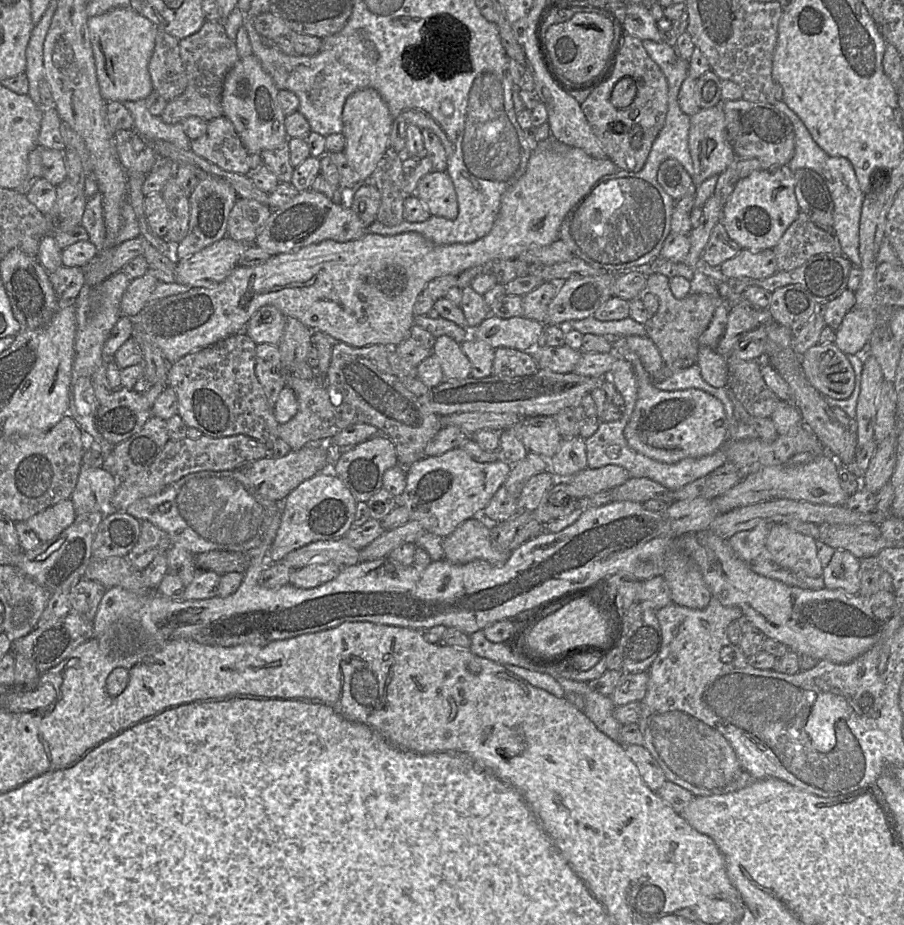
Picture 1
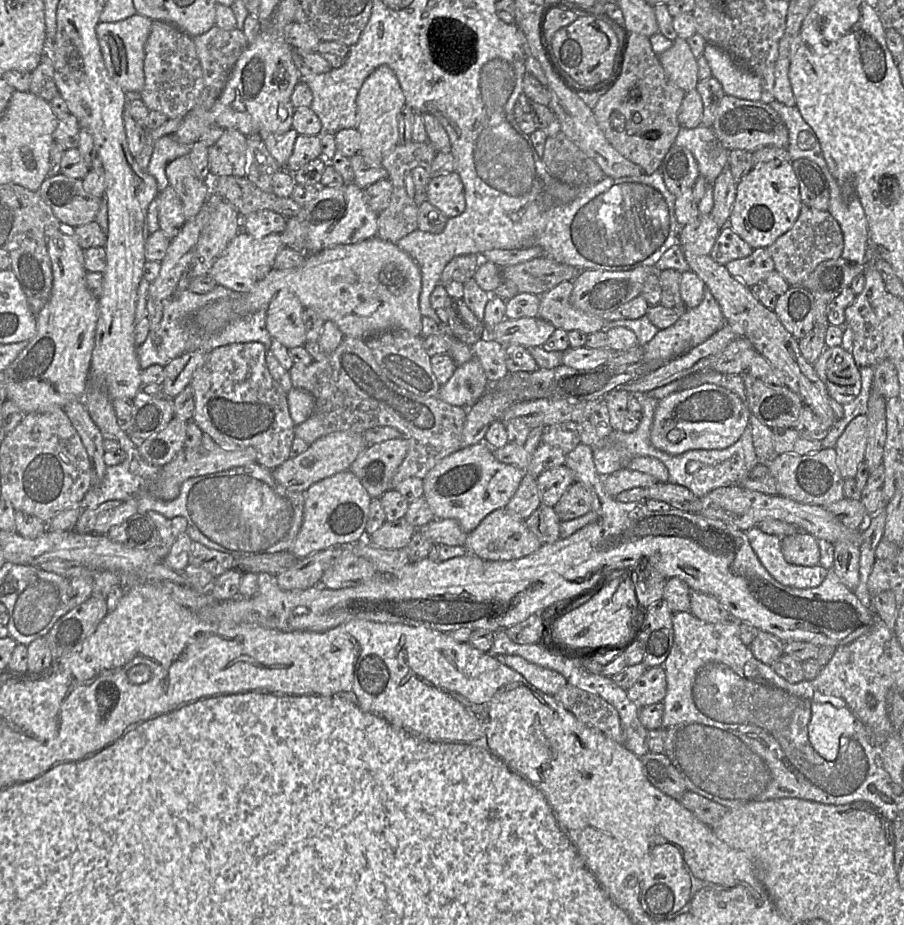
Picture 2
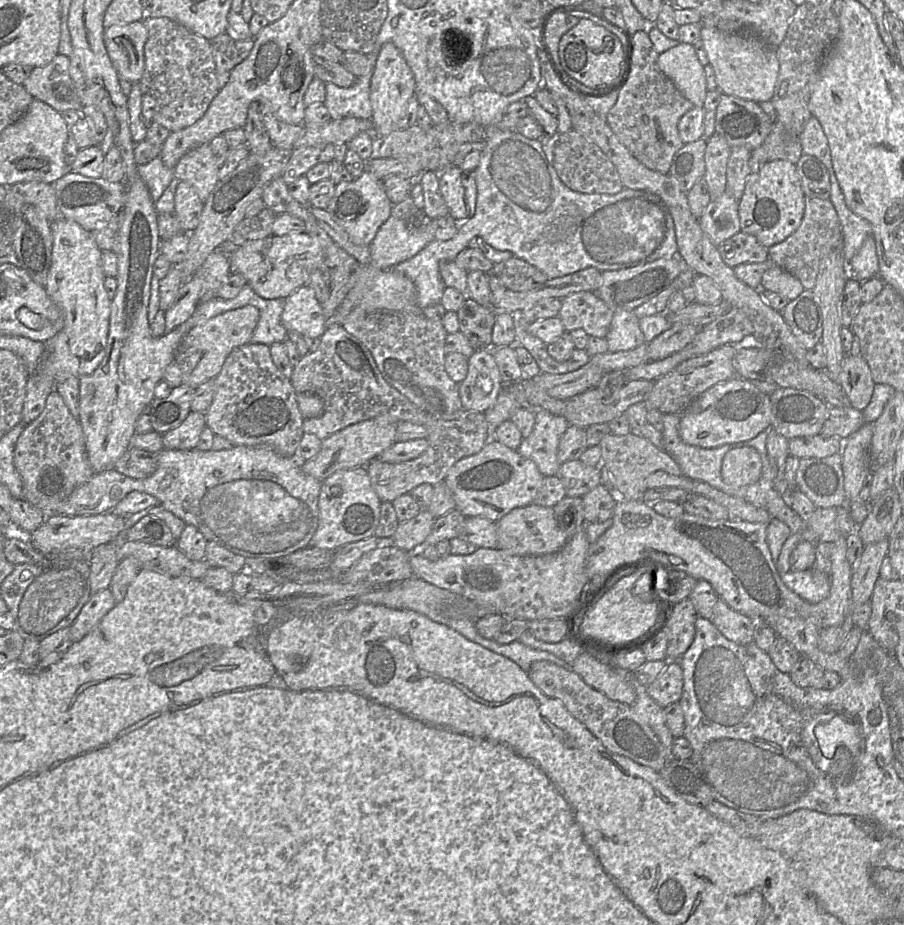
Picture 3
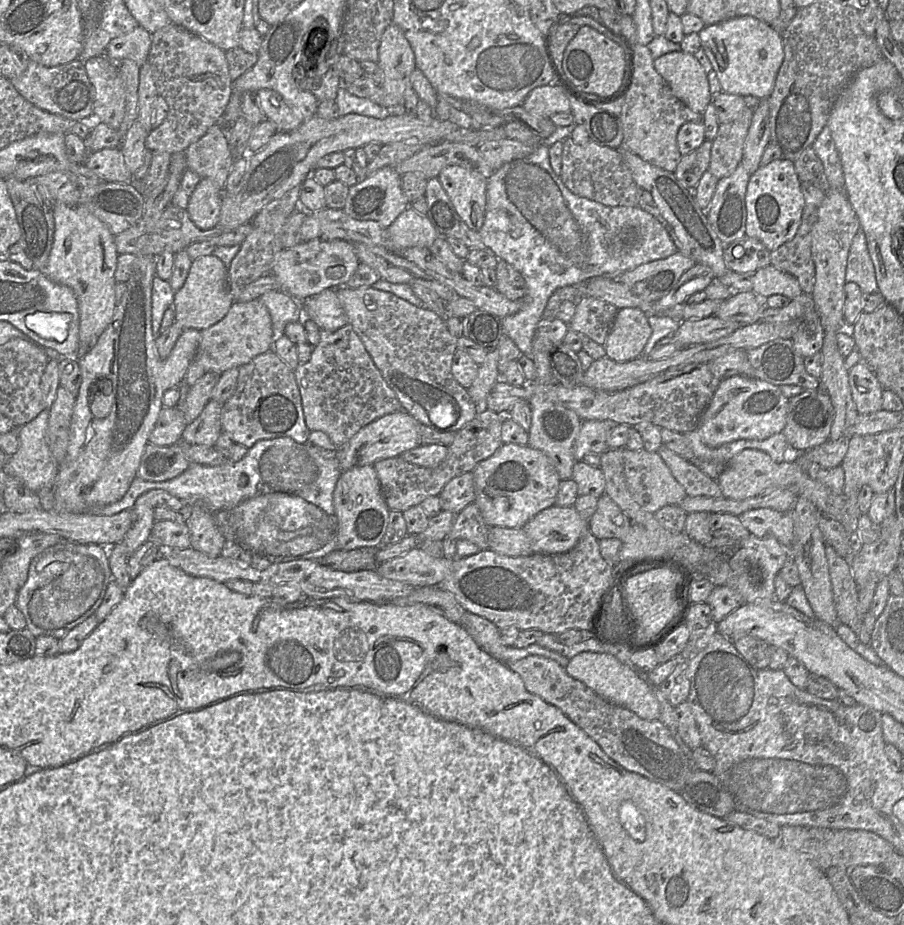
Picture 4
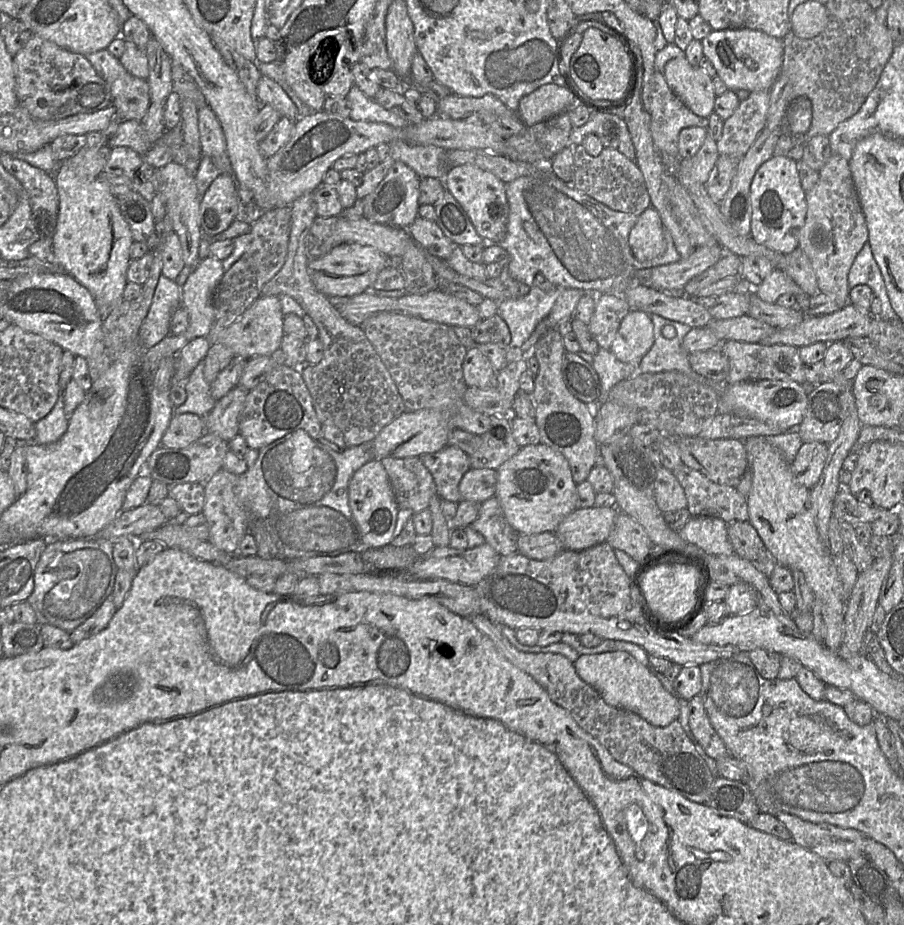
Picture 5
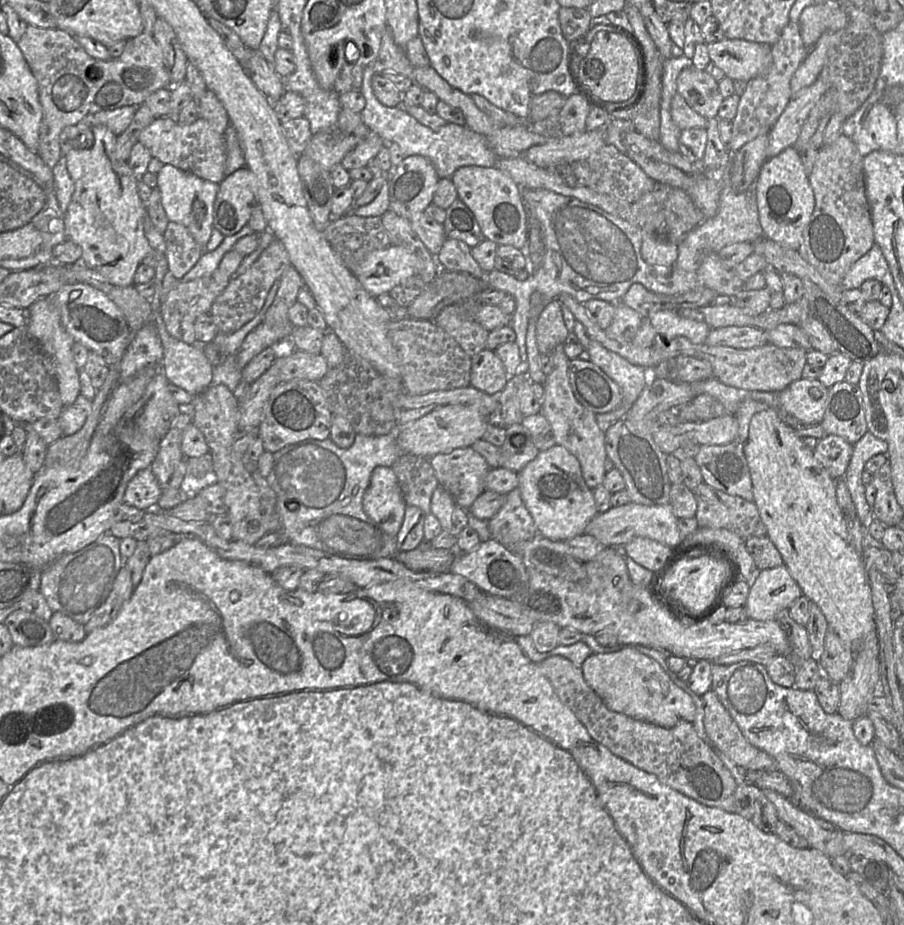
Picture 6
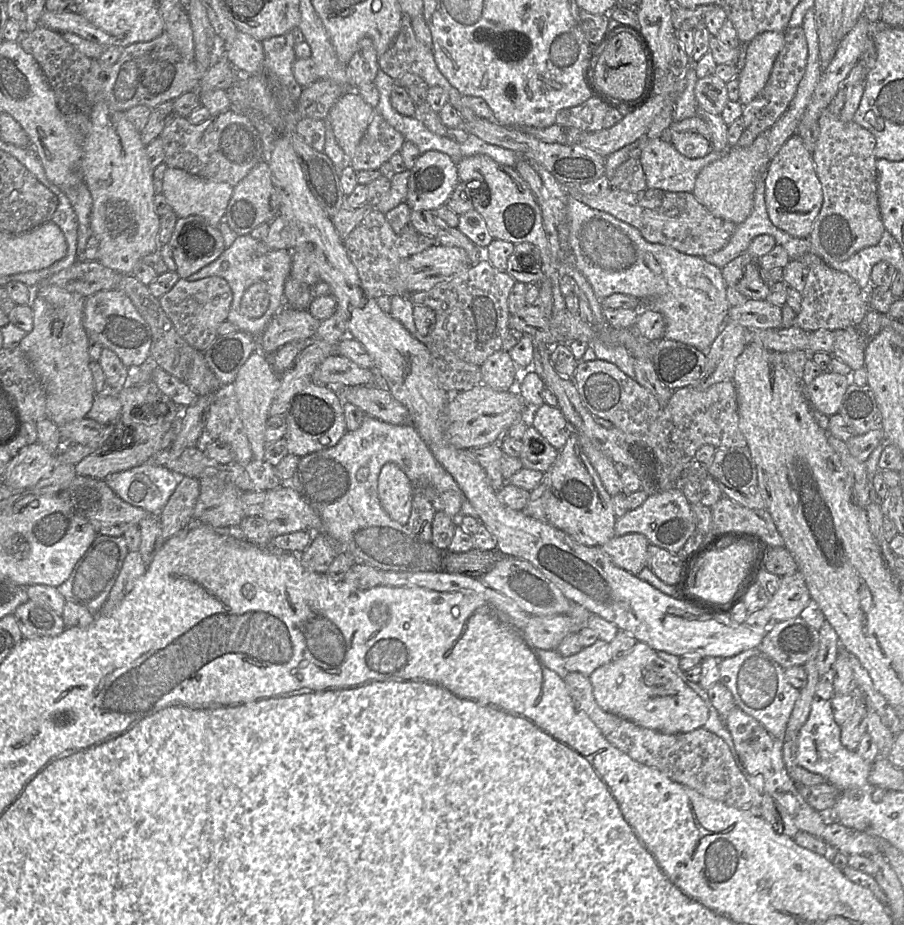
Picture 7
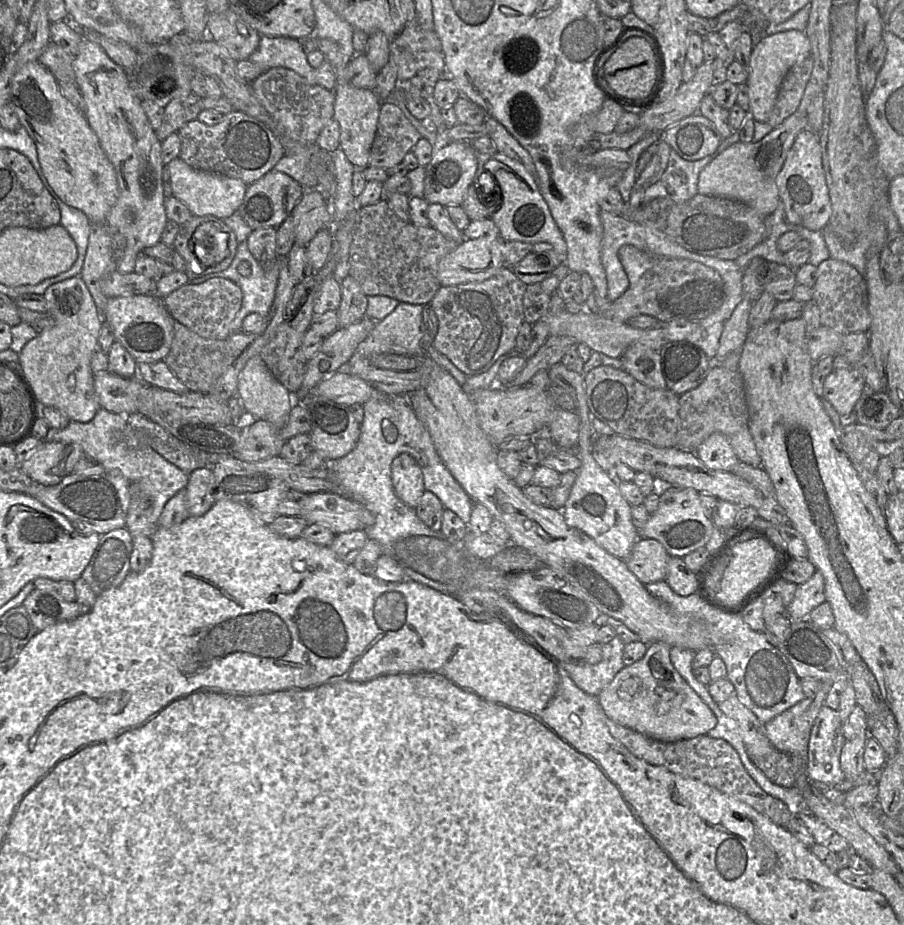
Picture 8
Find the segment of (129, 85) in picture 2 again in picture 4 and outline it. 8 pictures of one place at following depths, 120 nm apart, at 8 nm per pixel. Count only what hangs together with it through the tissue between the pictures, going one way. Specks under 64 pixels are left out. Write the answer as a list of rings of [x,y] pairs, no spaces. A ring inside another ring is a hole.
[[[137,26],[131,32],[112,39],[107,46],[106,55],[114,62],[130,59],[141,68],[148,60],[151,41],[151,34]]]

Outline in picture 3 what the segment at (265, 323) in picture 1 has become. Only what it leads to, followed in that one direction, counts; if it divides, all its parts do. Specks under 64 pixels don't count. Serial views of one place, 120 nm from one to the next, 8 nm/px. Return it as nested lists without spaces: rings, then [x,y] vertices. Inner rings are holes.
[[[307,285],[300,287],[284,299],[284,309],[281,320],[288,332],[295,331],[304,337],[310,338],[320,338],[329,325],[329,320],[324,315],[313,288]]]

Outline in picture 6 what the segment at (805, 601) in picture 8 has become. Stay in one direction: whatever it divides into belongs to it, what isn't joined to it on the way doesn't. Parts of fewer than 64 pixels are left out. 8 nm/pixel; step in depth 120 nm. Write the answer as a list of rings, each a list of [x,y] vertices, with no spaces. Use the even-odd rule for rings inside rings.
[[[785,565],[760,570],[750,586],[744,609],[748,618],[774,620],[778,612],[789,609],[802,591]]]

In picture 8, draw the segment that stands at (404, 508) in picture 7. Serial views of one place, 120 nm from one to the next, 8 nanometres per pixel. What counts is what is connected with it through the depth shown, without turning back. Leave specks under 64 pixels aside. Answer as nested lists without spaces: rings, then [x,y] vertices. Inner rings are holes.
[[[407,453],[399,454],[391,463],[391,479],[396,496],[416,508],[425,491],[423,473],[416,460]]]

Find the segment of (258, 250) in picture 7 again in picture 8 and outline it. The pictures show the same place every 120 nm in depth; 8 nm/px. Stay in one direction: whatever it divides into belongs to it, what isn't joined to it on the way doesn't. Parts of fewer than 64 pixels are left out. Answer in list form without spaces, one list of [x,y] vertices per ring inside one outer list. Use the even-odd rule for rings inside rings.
[[[243,241],[238,244],[235,256],[230,266],[226,270],[198,276],[196,278],[190,279],[190,283],[201,284],[211,278],[219,277],[231,280],[239,286],[243,293],[242,304],[241,308],[237,312],[235,318],[233,319],[230,325],[230,334],[238,333],[241,331],[241,326],[244,318],[248,315],[259,314],[262,316],[266,316],[269,314],[270,309],[272,307],[272,303],[275,299],[276,289],[283,261],[284,257],[278,256],[276,260],[270,261],[266,264],[262,264],[258,260],[256,260],[252,253],[249,251],[247,242]],[[243,262],[247,263],[250,267],[249,276],[243,277],[238,271],[239,266]]]

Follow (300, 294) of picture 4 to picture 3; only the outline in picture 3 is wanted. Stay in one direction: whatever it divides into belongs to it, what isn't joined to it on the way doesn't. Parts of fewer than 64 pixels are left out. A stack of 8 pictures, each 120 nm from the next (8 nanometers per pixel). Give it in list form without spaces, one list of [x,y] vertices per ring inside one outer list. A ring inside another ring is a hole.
[[[291,233],[251,240],[237,247],[228,259],[230,272],[242,275],[256,294],[285,299],[307,285],[310,274],[323,266],[325,257],[316,239],[306,233]]]

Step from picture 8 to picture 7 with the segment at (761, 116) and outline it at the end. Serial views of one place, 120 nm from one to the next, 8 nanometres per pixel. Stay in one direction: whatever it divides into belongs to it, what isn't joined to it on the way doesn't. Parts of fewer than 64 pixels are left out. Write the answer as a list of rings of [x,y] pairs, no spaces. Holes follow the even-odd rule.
[[[763,32],[751,40],[745,48],[745,58],[743,62],[736,63],[739,67],[739,102],[741,105],[750,103],[766,85],[774,62],[784,46],[784,32]]]

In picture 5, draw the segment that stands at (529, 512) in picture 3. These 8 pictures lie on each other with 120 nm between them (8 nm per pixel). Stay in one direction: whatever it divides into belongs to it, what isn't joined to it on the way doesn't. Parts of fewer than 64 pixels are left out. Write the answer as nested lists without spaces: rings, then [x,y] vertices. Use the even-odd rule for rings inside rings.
[[[617,507],[577,508],[553,533],[564,550],[585,550],[606,542],[618,512]]]

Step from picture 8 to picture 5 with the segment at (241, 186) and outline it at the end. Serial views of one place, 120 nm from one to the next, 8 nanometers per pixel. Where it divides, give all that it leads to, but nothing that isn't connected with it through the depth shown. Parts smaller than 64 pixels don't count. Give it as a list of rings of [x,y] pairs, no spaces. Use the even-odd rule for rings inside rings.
[[[171,162],[160,168],[165,197],[166,210],[171,217],[174,231],[177,233],[181,247],[183,260],[186,266],[196,265],[199,259],[199,247],[203,239],[200,225],[199,209],[201,195],[198,192],[195,176],[189,173],[182,165]]]

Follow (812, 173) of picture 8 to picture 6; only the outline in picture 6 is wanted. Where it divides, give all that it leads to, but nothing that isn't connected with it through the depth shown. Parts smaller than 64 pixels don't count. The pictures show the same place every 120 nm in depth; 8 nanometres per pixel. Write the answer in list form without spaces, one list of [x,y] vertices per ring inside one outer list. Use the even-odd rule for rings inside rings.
[[[787,147],[766,160],[755,181],[755,195],[759,221],[765,237],[781,246],[798,250],[803,231],[815,207],[815,198],[800,154],[794,147]]]

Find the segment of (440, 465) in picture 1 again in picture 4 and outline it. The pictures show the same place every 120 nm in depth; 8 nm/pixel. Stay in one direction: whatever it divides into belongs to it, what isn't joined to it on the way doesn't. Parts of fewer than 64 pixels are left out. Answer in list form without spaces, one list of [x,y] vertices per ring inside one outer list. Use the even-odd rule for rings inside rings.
[[[503,443],[492,456],[479,462],[472,473],[476,495],[474,503],[488,526],[523,528],[540,511],[556,504],[561,479],[551,460],[543,452],[528,445]]]

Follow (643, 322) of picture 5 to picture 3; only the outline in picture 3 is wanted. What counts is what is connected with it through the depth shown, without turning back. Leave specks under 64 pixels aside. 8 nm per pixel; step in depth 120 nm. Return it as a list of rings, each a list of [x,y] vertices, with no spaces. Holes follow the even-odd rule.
[[[626,310],[615,312],[605,340],[610,352],[633,350],[646,343],[639,318]]]

